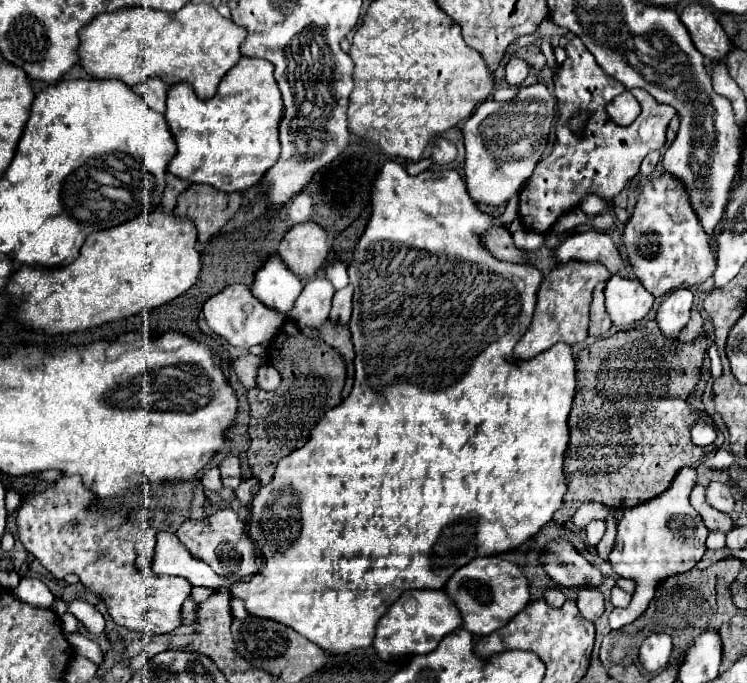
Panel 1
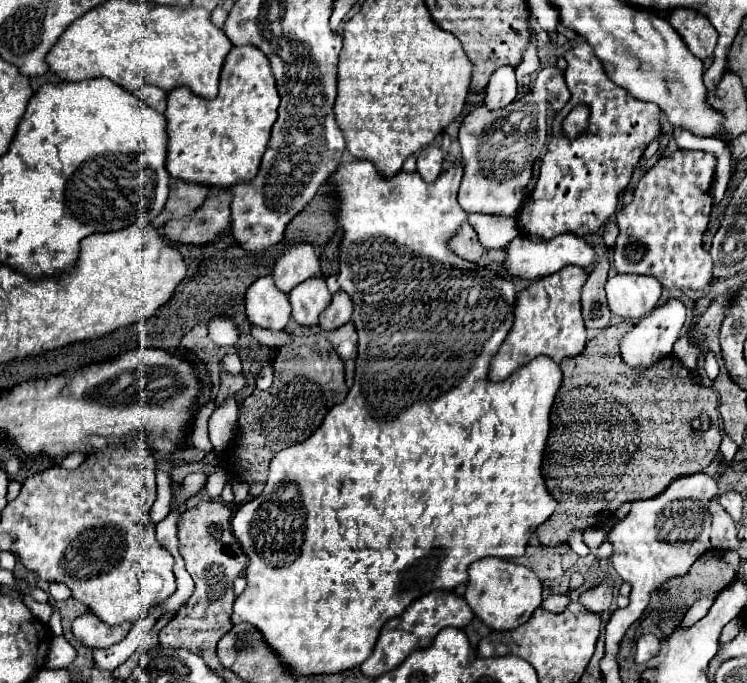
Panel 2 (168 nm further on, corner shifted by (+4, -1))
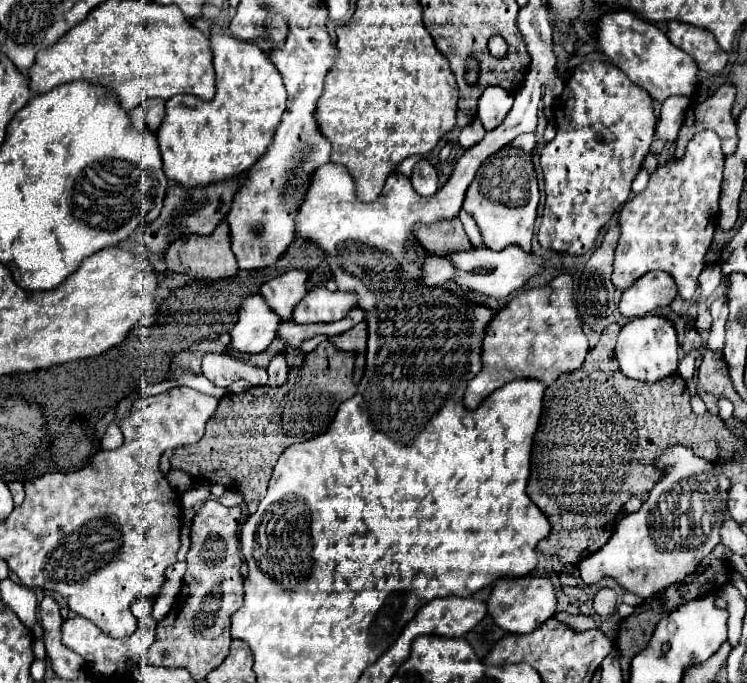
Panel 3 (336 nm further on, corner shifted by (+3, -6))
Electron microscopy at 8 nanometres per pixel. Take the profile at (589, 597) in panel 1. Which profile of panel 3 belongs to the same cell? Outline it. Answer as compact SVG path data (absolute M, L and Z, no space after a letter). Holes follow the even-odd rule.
M601 588L595 598L593 598L593 610L599 614L599 616L611 616L617 608L617 596L611 588Z

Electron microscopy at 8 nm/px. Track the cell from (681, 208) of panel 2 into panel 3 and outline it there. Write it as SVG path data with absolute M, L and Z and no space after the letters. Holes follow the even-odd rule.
M711 130L697 132L689 140L685 156L659 166L651 174L647 188L621 208L621 238L611 278L617 290L627 290L651 270L667 270L677 282L679 296L685 300L695 298L699 288L697 278L705 268L703 258L717 226L723 160L719 136Z

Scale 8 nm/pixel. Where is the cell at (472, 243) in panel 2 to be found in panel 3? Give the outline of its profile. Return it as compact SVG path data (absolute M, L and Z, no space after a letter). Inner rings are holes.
M459 218L441 220L433 224L417 224L413 226L413 230L417 240L437 256L447 254L447 250L467 250L467 246L471 246Z

